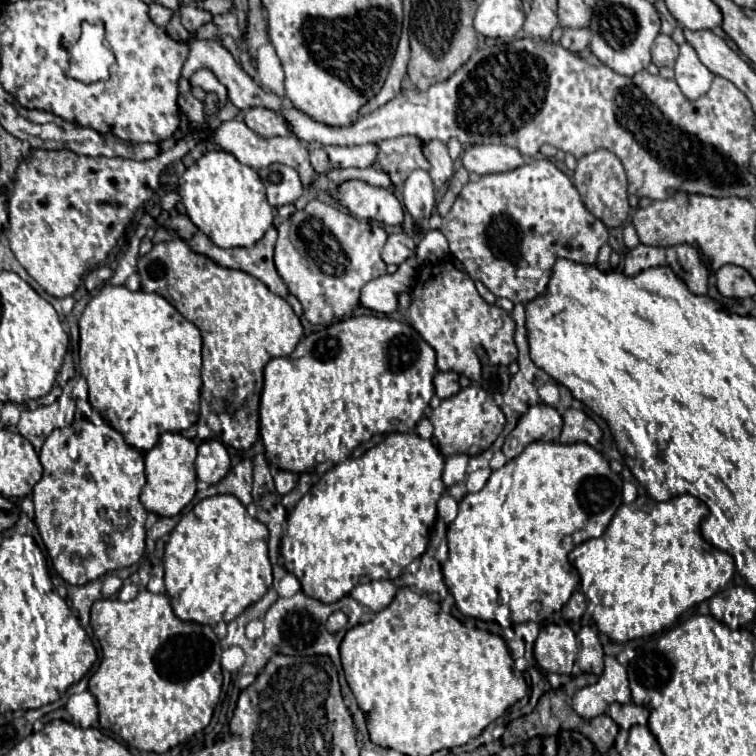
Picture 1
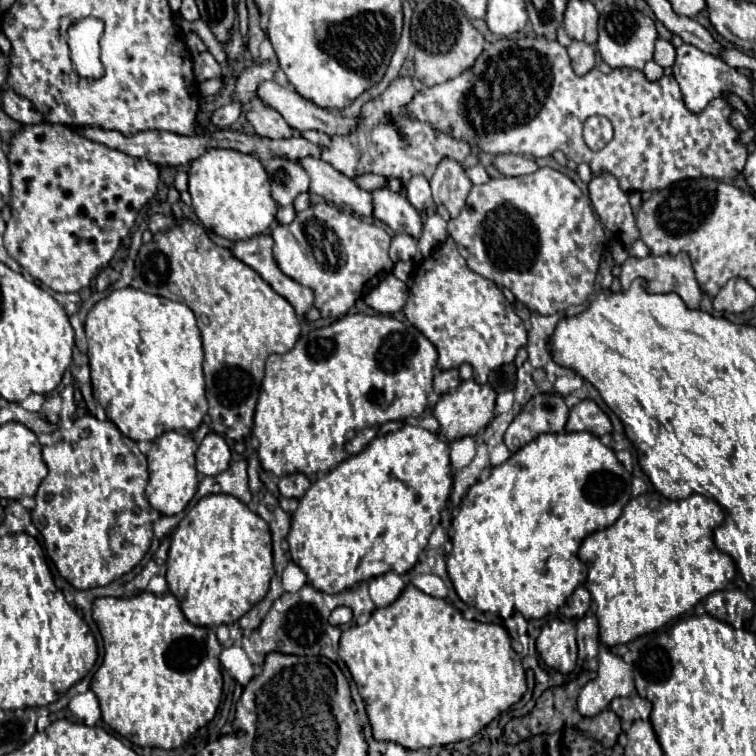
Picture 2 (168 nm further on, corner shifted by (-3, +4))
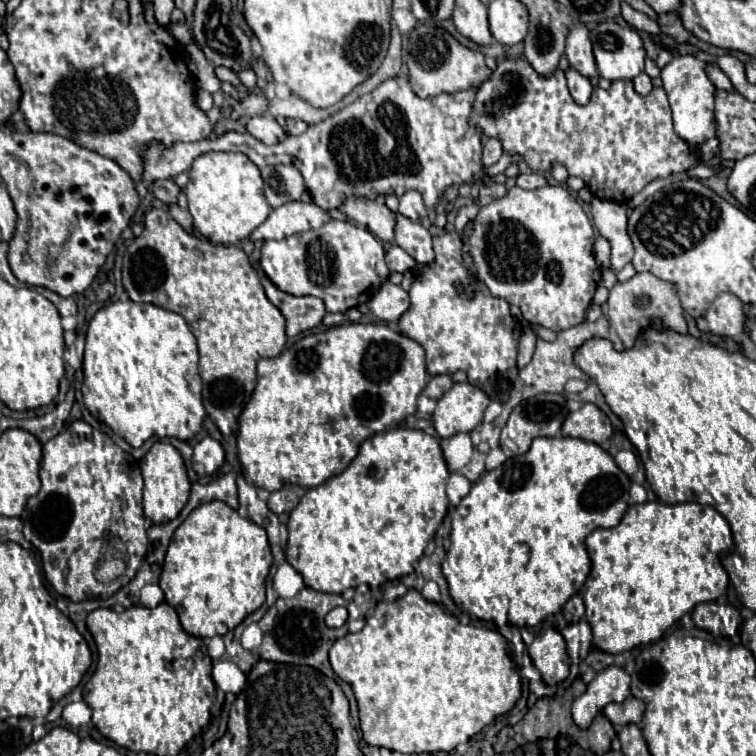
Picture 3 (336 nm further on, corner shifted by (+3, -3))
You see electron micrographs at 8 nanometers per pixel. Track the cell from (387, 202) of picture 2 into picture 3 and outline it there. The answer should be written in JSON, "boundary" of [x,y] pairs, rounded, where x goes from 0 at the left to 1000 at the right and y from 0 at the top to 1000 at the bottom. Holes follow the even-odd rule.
{"boundary":[[[526,284],[524,295],[524,324],[529,324],[556,351],[574,348],[569,306],[561,303],[556,295],[548,295],[532,284]]]}

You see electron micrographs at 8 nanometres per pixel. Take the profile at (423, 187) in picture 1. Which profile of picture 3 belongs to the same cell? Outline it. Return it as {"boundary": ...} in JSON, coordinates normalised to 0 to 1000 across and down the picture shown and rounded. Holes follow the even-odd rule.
{"boundary":[[[537,253],[532,261],[529,261],[529,274],[526,274],[526,282],[545,290],[545,292],[556,292],[558,287],[566,284],[566,276],[558,266],[558,258],[553,253]]]}

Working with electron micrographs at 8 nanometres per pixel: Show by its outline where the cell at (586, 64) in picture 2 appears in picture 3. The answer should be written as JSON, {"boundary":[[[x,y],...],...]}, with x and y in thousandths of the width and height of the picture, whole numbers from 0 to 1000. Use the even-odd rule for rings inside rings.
{"boundary":[[[759,91],[749,94],[749,104],[751,104],[751,118],[754,118],[754,126],[759,128],[759,134],[765,139],[775,139],[783,126],[783,110]]]}

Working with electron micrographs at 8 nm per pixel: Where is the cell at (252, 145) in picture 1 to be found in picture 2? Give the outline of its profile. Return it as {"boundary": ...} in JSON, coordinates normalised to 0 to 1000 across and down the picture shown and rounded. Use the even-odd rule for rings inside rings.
{"boundary":[[[405,206],[397,209],[394,217],[410,233],[410,257],[421,257],[455,278],[489,286],[492,283],[492,262],[489,254],[476,251],[460,233],[444,228],[434,214]]]}

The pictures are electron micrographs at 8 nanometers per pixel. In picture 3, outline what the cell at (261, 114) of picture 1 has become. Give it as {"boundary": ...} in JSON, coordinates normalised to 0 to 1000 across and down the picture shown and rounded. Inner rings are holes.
{"boundary":[[[347,152],[347,155],[333,155],[325,163],[325,173],[339,181],[341,187],[347,187],[349,192],[365,192],[373,184],[378,184],[378,173],[365,163],[362,155],[357,152]]]}

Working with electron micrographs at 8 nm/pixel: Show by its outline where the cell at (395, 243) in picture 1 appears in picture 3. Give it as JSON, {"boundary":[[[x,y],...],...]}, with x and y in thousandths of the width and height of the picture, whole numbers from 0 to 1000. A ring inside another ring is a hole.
{"boundary":[[[519,324],[511,335],[511,351],[516,358],[526,358],[526,361],[534,361],[540,356],[548,356],[550,353],[550,345],[534,332],[529,329],[526,324]]]}

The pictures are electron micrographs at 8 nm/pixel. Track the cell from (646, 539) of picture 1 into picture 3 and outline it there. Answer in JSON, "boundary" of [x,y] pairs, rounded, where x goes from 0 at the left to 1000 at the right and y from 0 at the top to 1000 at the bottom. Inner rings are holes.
{"boundary":[[[857,663],[836,668],[815,697],[783,702],[775,710],[775,724],[783,739],[783,755],[772,771],[770,792],[786,853],[802,864],[823,864],[870,848],[878,835],[905,811],[915,808],[918,800],[955,790],[963,779],[963,758],[958,755],[952,737],[971,729],[971,716],[966,694],[944,671],[926,665],[881,668]]]}

